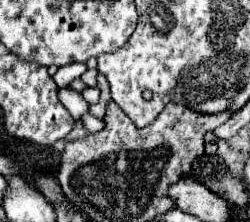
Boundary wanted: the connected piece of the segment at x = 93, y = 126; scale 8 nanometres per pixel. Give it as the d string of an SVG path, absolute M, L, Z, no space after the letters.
M84 114L84 118L80 118L82 120L82 126L90 132L90 134L96 134L96 132L100 132L102 128L104 128L104 122L100 120L100 118L96 118L94 114Z

